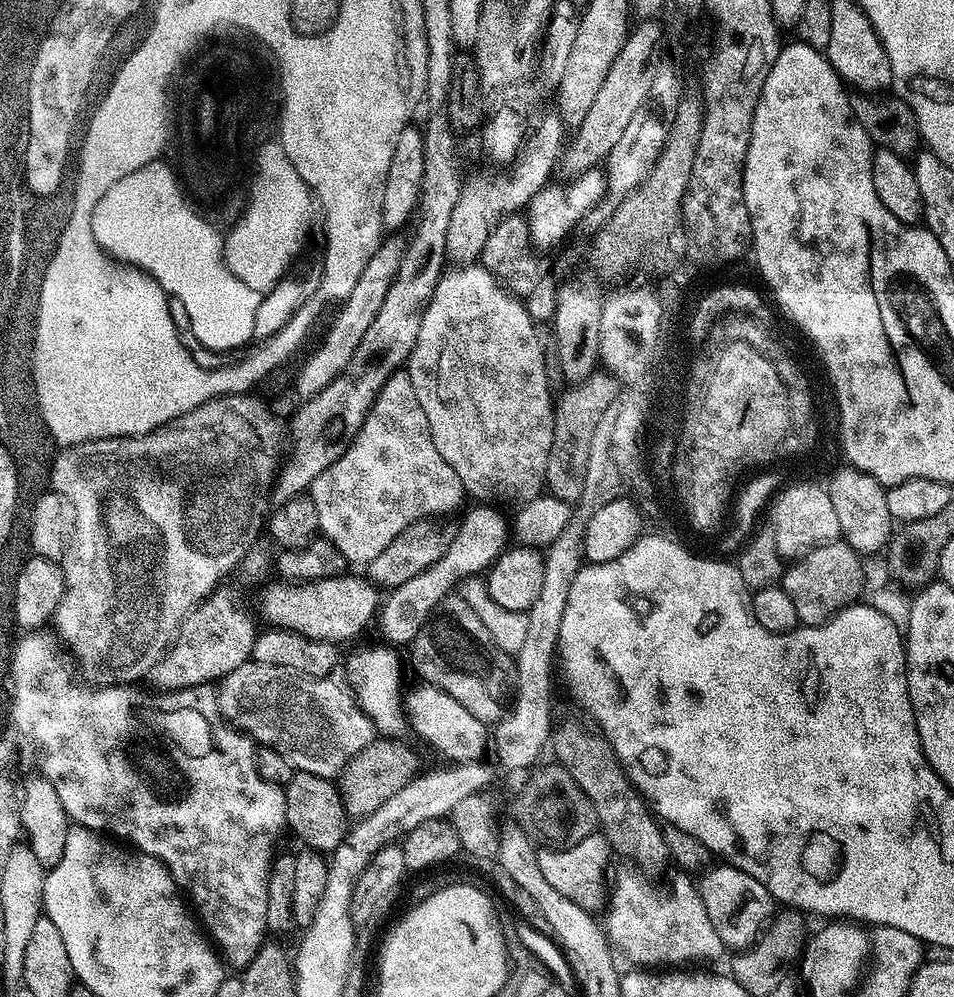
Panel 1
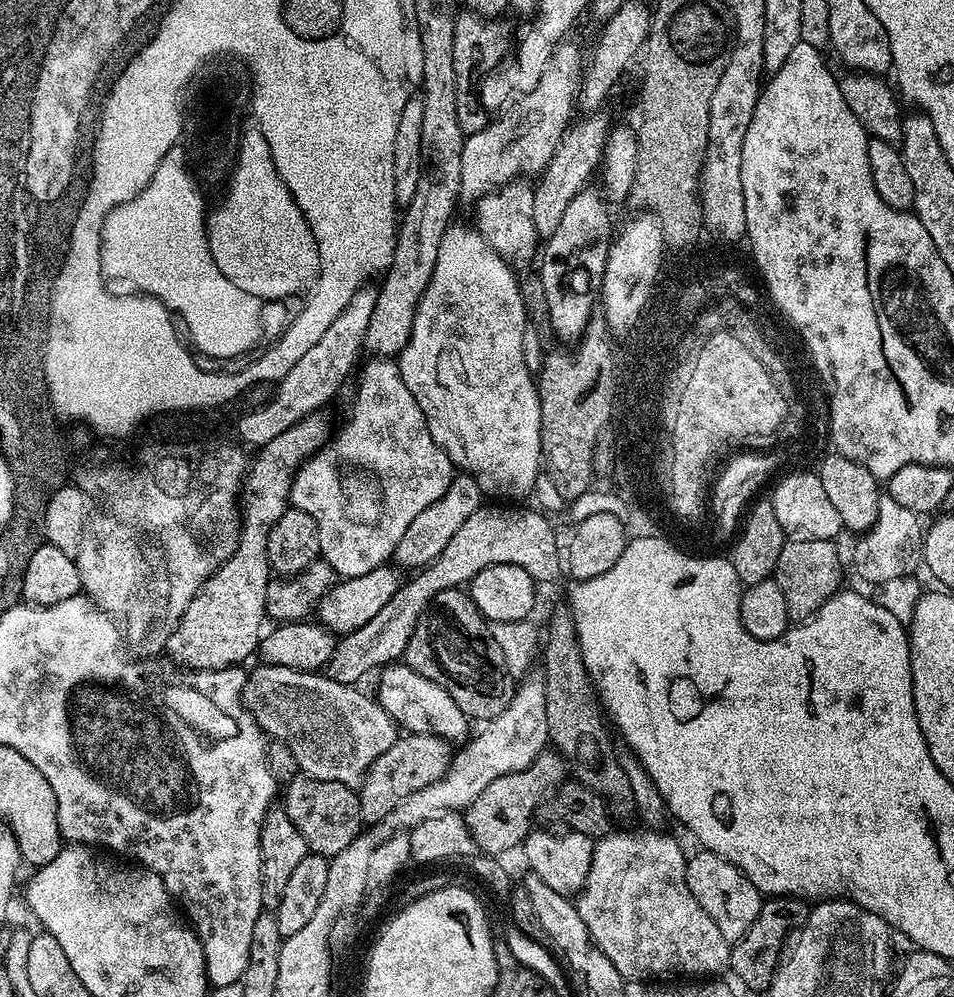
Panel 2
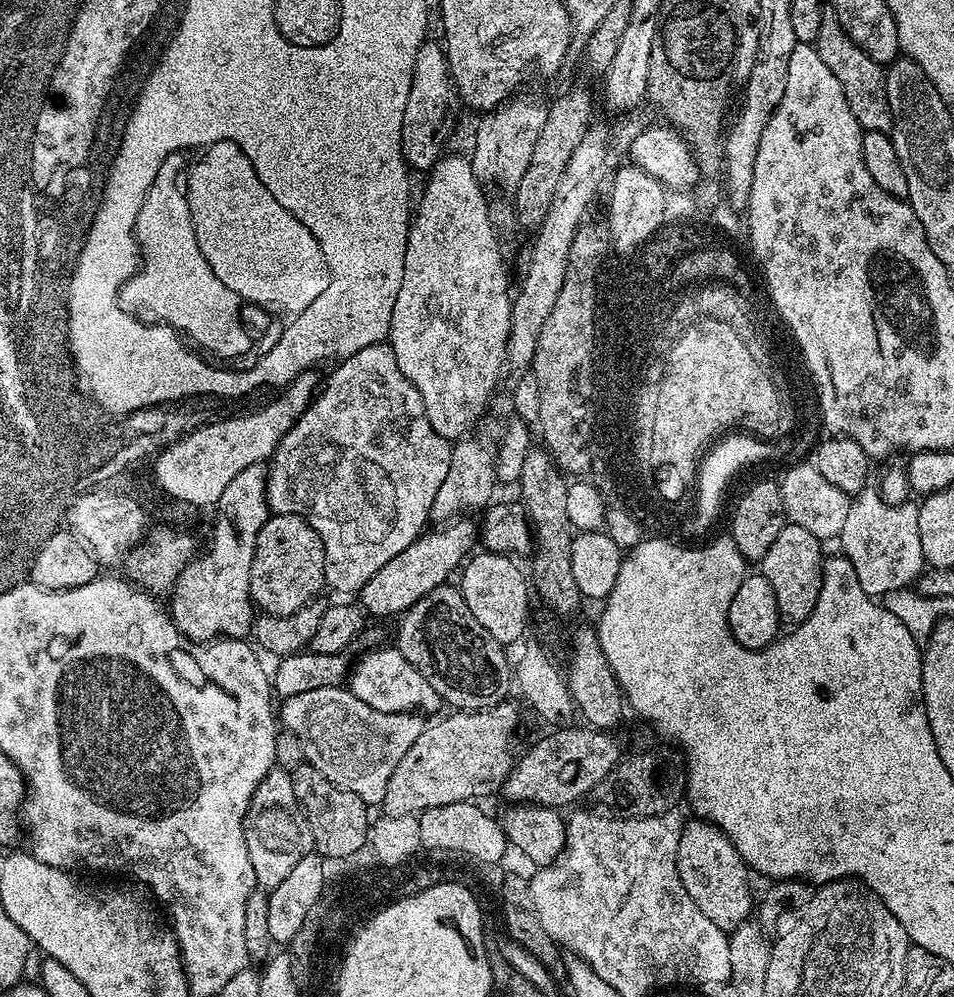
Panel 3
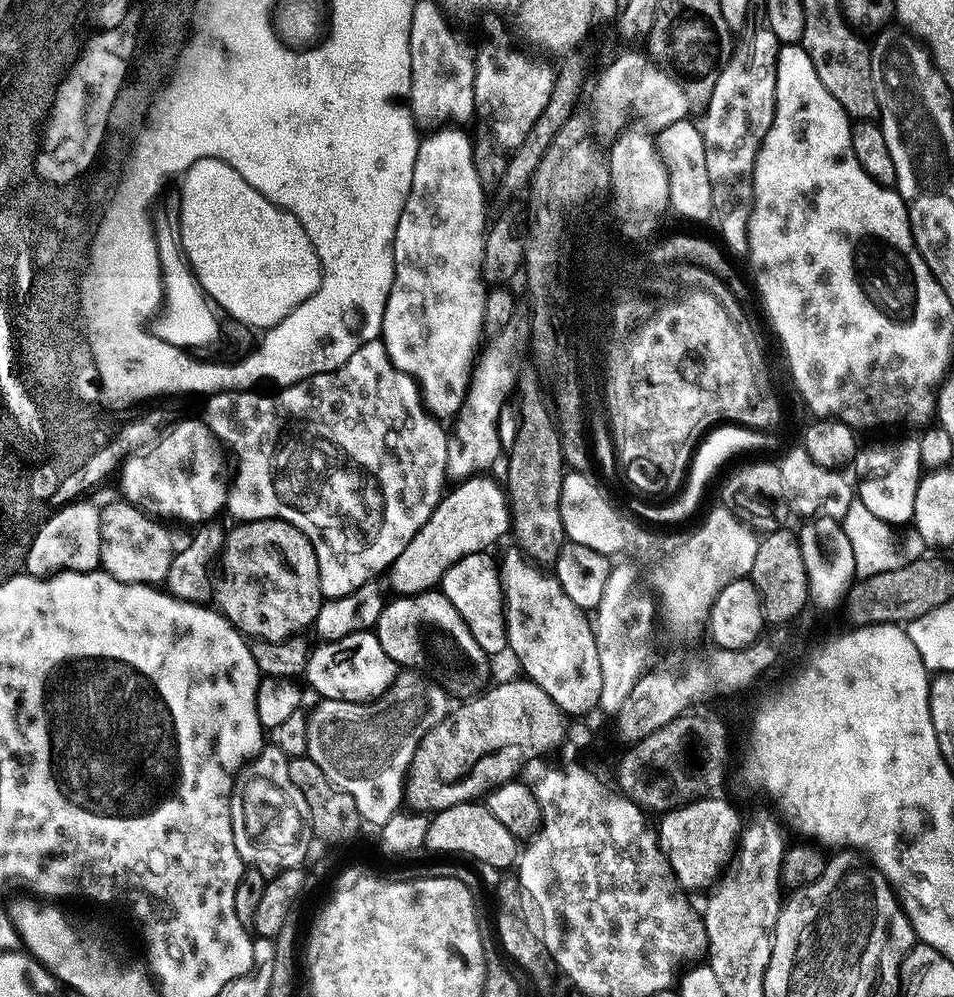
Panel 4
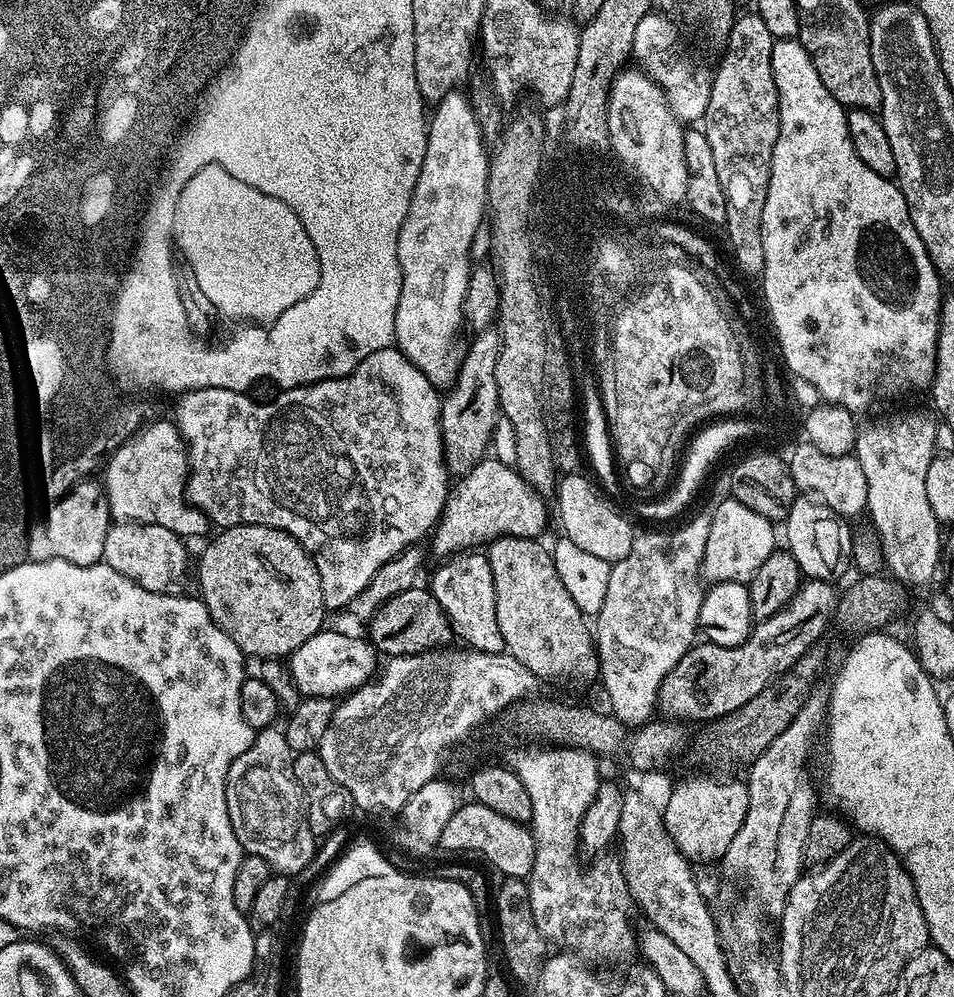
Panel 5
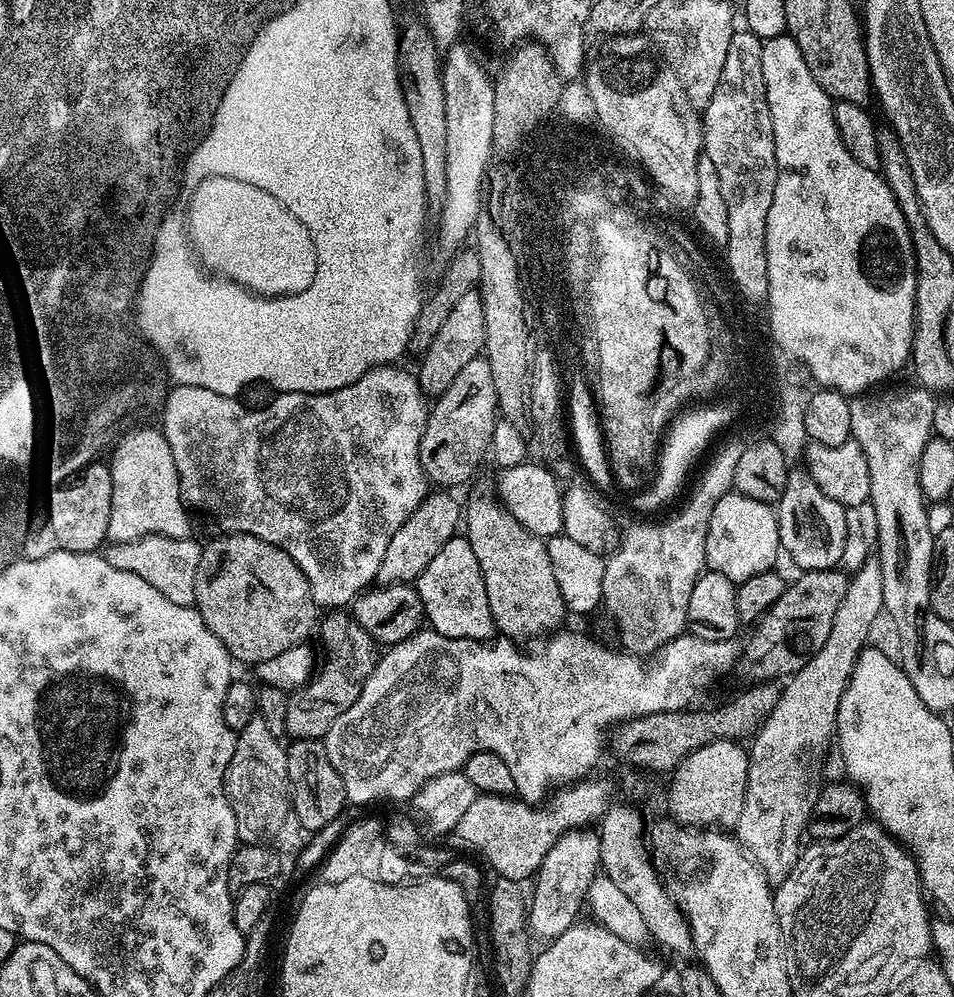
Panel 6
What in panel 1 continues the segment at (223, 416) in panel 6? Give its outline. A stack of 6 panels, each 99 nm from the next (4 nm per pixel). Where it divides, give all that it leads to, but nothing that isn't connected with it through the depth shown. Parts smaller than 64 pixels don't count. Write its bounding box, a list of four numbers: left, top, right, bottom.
[310,371,466,566]

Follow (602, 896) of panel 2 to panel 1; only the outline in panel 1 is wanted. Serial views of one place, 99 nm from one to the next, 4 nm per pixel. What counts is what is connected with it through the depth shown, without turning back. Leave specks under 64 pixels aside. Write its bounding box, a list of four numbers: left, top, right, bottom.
[606,874,725,966]

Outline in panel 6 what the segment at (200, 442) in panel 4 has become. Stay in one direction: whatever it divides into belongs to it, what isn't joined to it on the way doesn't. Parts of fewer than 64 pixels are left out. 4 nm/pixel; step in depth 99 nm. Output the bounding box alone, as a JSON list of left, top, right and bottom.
[107,426,193,542]

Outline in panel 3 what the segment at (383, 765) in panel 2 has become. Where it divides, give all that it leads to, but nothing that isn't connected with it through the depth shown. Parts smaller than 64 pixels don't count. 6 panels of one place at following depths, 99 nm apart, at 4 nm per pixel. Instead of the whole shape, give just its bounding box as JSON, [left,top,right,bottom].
[383,702,520,816]

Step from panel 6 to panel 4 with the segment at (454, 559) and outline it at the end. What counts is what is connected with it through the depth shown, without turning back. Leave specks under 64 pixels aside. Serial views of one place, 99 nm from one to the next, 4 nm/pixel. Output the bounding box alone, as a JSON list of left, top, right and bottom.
[439,551,508,658]

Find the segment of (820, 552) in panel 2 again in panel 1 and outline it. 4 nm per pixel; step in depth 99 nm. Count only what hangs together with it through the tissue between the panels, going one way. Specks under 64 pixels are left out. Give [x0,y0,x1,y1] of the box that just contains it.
[782,539,864,625]

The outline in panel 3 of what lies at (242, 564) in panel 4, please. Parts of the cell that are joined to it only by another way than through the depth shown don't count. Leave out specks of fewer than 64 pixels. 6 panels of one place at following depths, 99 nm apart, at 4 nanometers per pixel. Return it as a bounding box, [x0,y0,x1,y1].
[248,515,324,617]

